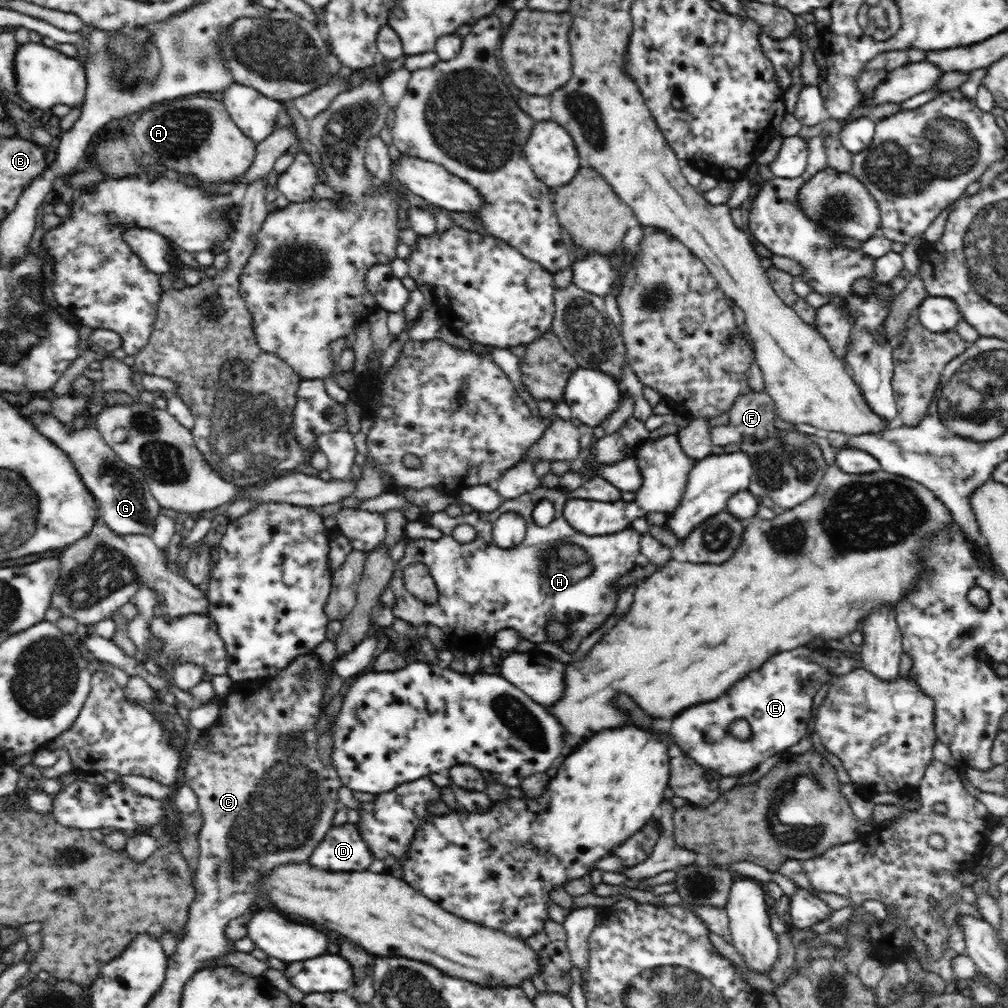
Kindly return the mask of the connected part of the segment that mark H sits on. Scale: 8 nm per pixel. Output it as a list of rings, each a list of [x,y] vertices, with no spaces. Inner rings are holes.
[[[598,475],[584,481],[580,488],[573,491],[566,491],[560,487],[549,488],[543,484],[534,488],[532,492],[522,494],[519,498],[504,500],[494,512],[472,511],[469,514],[462,514],[456,518],[449,517],[446,511],[434,512],[430,516],[427,525],[439,528],[442,531],[442,538],[439,540],[408,540],[405,552],[401,560],[394,566],[392,578],[388,586],[395,594],[395,604],[391,607],[391,612],[395,618],[404,620],[413,628],[421,624],[434,624],[448,634],[456,644],[463,642],[472,643],[473,646],[484,650],[488,642],[492,641],[496,632],[504,628],[516,629],[522,638],[526,638],[533,643],[540,643],[547,640],[545,631],[546,622],[550,615],[559,621],[568,612],[577,612],[578,621],[568,622],[568,636],[564,638],[562,646],[566,652],[575,652],[580,638],[589,636],[595,629],[600,628],[602,622],[613,614],[614,605],[618,599],[619,588],[617,588],[617,578],[628,572],[641,559],[640,539],[641,534],[636,532],[632,526],[620,530],[610,535],[596,536],[594,539],[574,531],[574,529],[563,518],[563,508],[565,502],[570,499],[588,499],[600,502],[614,502],[622,496],[622,491],[608,479]],[[547,498],[555,508],[555,517],[548,526],[539,526],[531,518],[531,511],[540,500]],[[515,512],[524,518],[526,525],[525,538],[522,543],[514,548],[498,548],[492,538],[493,524],[498,520],[500,514]],[[460,524],[470,524],[476,530],[476,539],[470,543],[458,543],[454,540],[452,532]],[[410,564],[425,564],[432,575],[437,586],[438,600],[434,604],[425,604],[420,599],[411,596],[404,586],[403,572]]]

